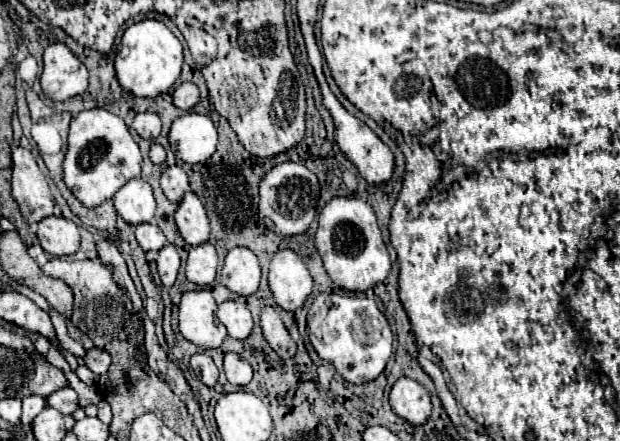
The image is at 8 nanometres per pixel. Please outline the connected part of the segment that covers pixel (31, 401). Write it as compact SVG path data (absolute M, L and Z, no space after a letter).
M42 396L22 398L22 424L32 424L32 420L44 410L46 400Z

